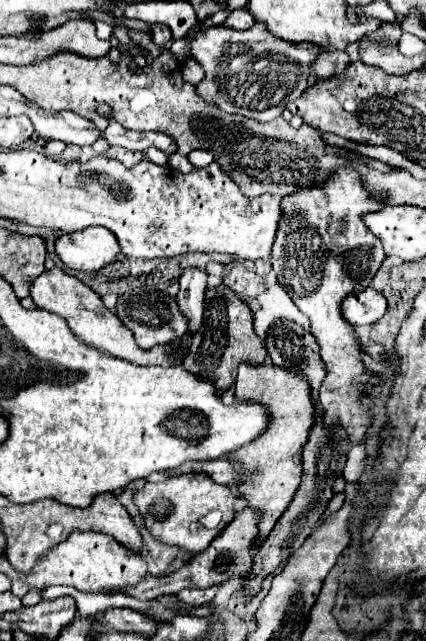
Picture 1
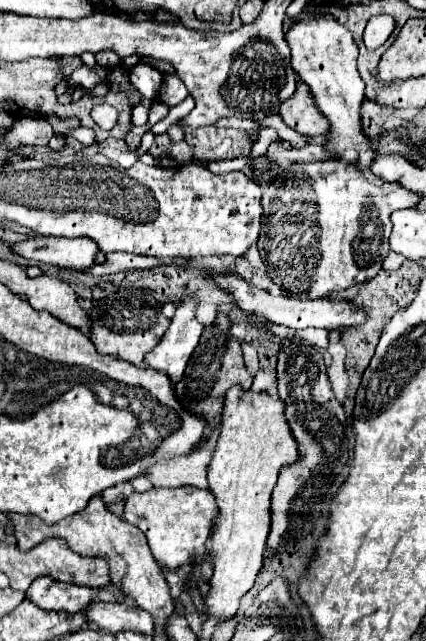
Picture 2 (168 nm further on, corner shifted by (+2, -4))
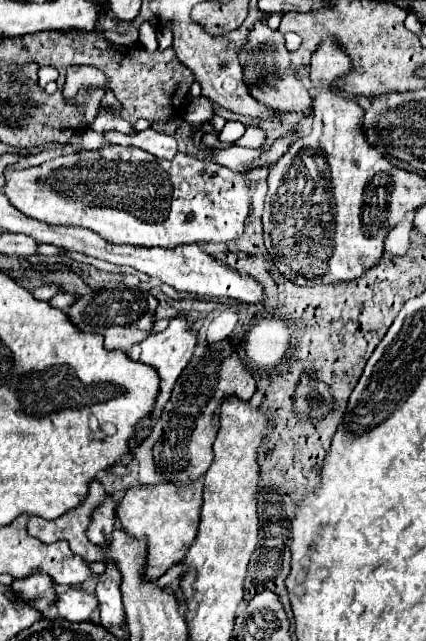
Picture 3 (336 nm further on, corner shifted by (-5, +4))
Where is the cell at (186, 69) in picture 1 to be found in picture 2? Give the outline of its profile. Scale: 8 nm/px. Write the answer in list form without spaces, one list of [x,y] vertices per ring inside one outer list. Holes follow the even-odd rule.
[[[175,72],[167,74],[165,80],[163,80],[163,84],[161,84],[159,98],[161,98],[167,106],[175,106],[175,104],[183,102],[187,96],[189,96],[189,92],[187,92],[183,80],[181,80]]]

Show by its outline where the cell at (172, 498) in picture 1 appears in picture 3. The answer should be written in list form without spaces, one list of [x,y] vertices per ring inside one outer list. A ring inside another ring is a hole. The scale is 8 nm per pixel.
[[[202,482],[182,484],[154,484],[154,486],[136,486],[126,490],[122,502],[118,504],[118,520],[122,530],[134,540],[146,542],[146,568],[144,580],[160,578],[170,566],[178,564],[198,532],[202,508]]]

